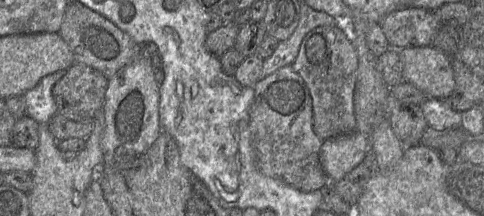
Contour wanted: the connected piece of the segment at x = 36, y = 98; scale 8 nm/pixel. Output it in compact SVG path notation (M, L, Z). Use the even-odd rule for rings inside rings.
M62 69L43 77L34 88L23 95L26 104L26 116L38 123L47 124L50 121L57 113L57 107L52 96L52 87L66 71Z

